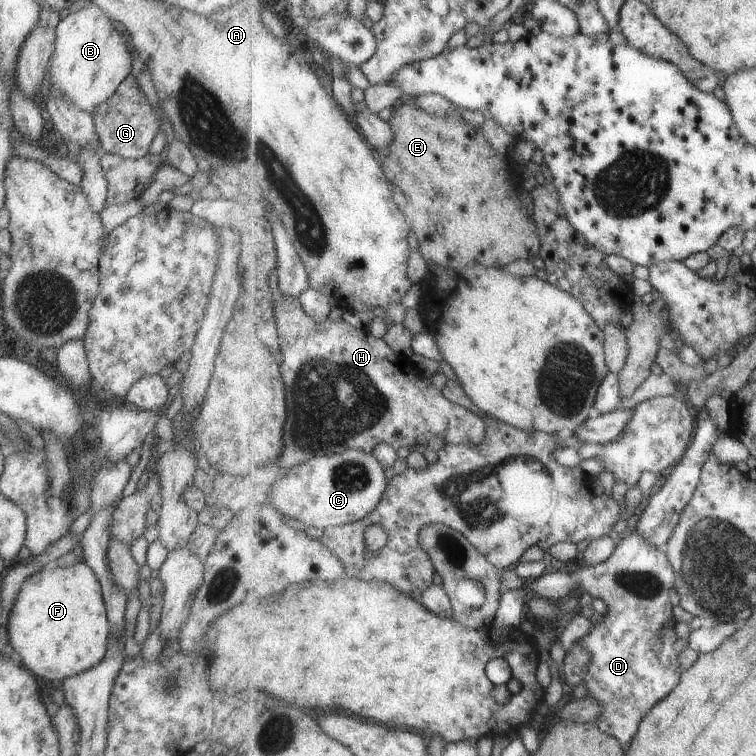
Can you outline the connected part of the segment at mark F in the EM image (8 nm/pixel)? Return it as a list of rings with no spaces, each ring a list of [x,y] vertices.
[[[79,562],[69,568],[45,565],[39,572],[27,576],[17,592],[13,607],[7,618],[7,639],[16,659],[24,665],[36,679],[46,681],[64,680],[96,666],[107,650],[109,624],[99,582],[95,574]]]

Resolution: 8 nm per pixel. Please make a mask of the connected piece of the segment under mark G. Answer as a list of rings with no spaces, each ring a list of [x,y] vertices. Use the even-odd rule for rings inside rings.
[[[127,74],[105,102],[95,106],[91,114],[99,140],[101,153],[116,154],[120,158],[137,159],[148,154],[147,149],[159,128],[158,114],[144,99],[137,78]]]

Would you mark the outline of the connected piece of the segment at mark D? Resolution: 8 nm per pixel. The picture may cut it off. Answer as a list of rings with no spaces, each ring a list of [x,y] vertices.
[[[633,526],[632,532],[618,542],[613,556],[603,564],[582,568],[571,573],[567,573],[564,569],[550,570],[528,585],[523,584],[521,588],[503,591],[501,600],[499,600],[499,611],[494,620],[497,626],[520,628],[523,620],[522,613],[527,606],[525,604],[527,592],[537,593],[545,600],[554,603],[574,591],[604,601],[608,609],[603,618],[592,624],[592,630],[586,633],[581,640],[575,641],[574,645],[583,646],[593,656],[584,681],[588,696],[595,698],[601,708],[601,715],[596,722],[598,728],[605,734],[617,738],[623,748],[627,749],[638,734],[643,718],[646,718],[647,714],[669,696],[682,681],[684,669],[680,660],[681,651],[678,652],[675,648],[675,642],[679,638],[676,631],[678,623],[675,621],[673,606],[671,606],[671,590],[676,589],[677,579],[677,570],[672,566],[665,550],[647,542],[647,534],[639,532]]]

